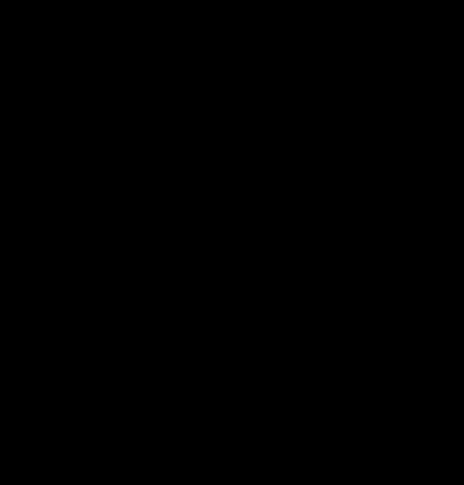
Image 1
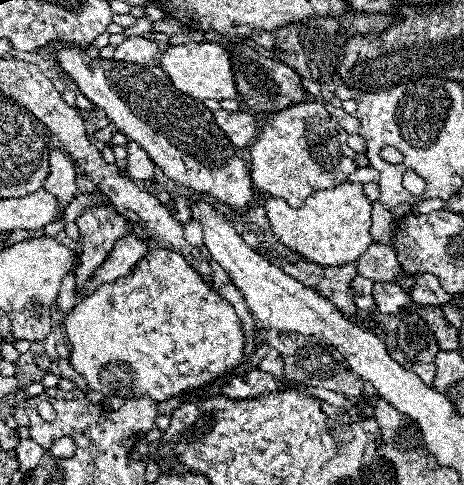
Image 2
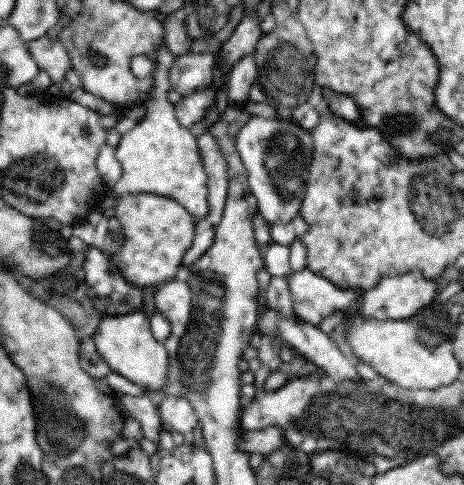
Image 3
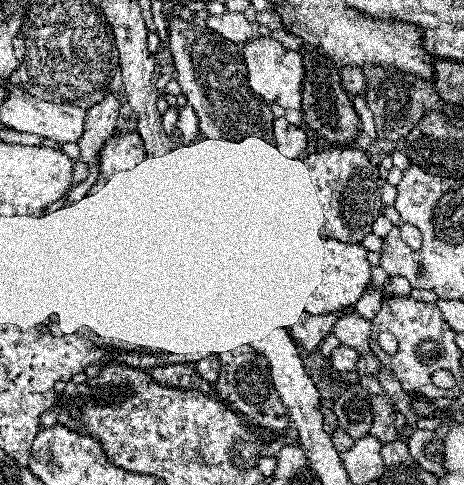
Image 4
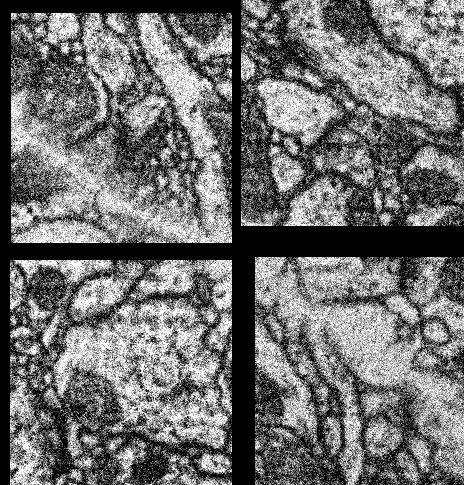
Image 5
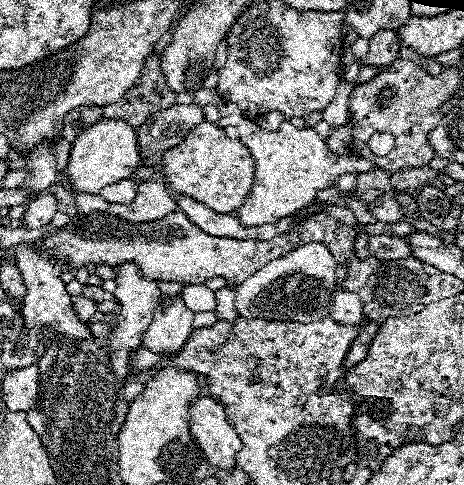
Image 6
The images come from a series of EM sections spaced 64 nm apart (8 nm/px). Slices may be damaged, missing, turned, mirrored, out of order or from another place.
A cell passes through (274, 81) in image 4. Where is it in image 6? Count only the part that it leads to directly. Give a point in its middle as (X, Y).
(108, 151)

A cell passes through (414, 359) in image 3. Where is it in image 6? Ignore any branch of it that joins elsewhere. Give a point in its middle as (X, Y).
(156, 444)

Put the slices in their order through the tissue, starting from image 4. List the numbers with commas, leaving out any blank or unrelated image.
4, 2, 5, 3, 6

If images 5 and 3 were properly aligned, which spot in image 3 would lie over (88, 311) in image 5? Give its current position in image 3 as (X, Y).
(407, 292)

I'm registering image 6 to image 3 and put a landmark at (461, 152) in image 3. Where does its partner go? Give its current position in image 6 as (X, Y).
(357, 476)

